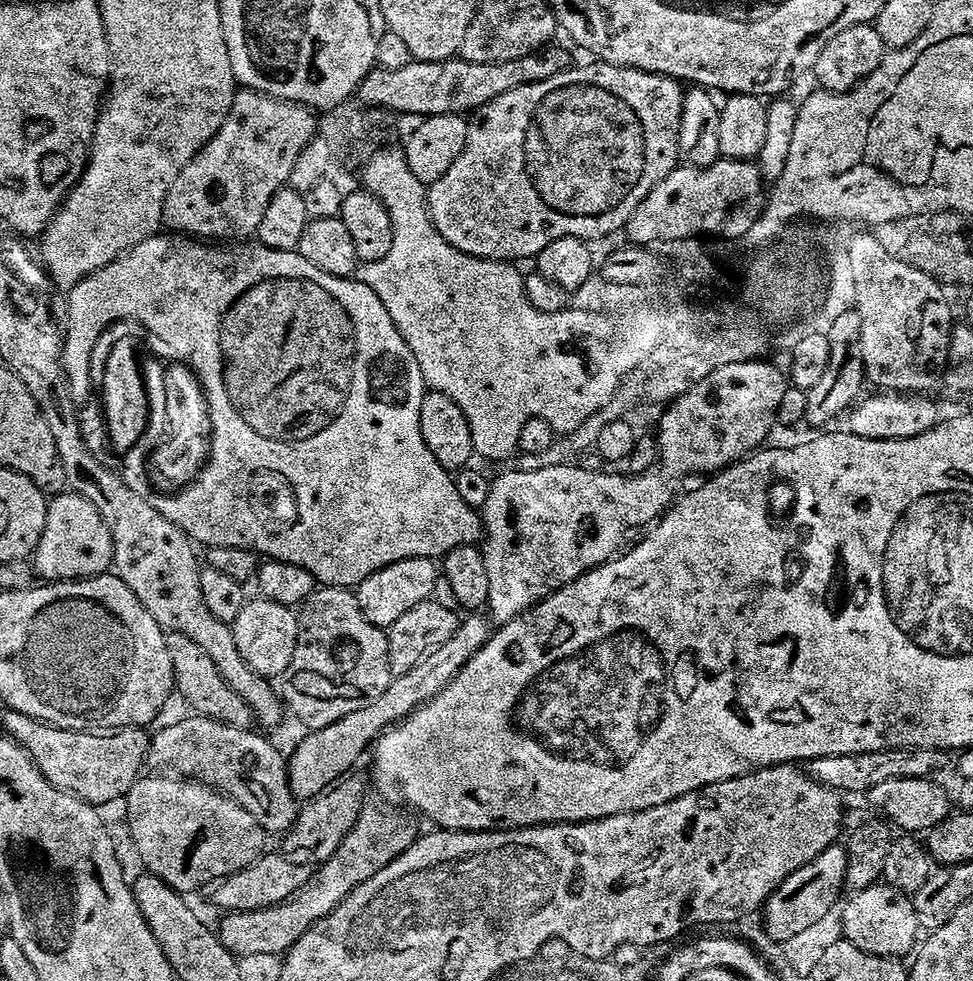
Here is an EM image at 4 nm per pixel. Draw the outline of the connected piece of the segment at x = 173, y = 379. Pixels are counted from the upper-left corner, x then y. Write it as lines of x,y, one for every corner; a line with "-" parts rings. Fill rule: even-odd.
190,358
176,360
172,365
169,363
166,369
165,380
169,396
166,439
168,438
168,444
172,449
160,448
157,452
155,449
150,456
150,468
154,474
162,474
163,480
182,484
182,481
192,478
200,470
206,458
206,450
214,447
217,422
214,420
212,402
208,402
210,394
206,392
206,386
202,386
199,378
194,378
196,371
192,360
-
179,444
184,448
176,448

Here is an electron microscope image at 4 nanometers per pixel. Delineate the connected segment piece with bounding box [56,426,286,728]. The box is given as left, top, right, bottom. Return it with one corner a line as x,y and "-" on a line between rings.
65,427
62,430
61,440
56,445
58,446
60,461
64,467
67,487
77,496
85,496
93,506
100,509
100,517
103,518
108,529
112,532
115,574
120,576
126,585
130,586
134,594
138,596
138,601
146,606
146,609
154,616
155,621
160,624
165,633
177,632
182,634
186,638
190,638
190,642
202,646
202,650
206,650
206,654
210,654
210,658
218,666
224,680
247,702
259,723
261,720
268,728
278,727
283,722
284,716
286,717
284,701
281,700
280,693
274,687
273,681
267,676
259,676
244,661
242,654
238,654
238,646
234,642
231,627
218,618
214,618
214,614
210,614
210,606
206,606
206,598
202,598
202,582
200,581
202,564
200,560
199,562
196,561
195,550
197,551
197,549
194,547
193,541
189,540
188,535
177,524
170,522
170,518
163,517
154,508
150,500
134,494
126,486
120,474
112,473
107,468
109,465
105,461
98,459
94,454
90,454
79,427

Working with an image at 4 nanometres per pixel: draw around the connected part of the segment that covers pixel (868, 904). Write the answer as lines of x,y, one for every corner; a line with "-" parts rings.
877,882
847,898
849,900
844,908
842,936
854,946
858,946
858,950
871,956
904,958
908,951
911,953
917,947
922,929
909,893
899,892
887,882

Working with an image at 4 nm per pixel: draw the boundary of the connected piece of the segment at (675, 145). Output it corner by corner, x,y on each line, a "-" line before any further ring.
642,72
642,162
648,162
648,172
638,182
636,190
632,192
632,198
628,198
616,212
608,214
600,222
600,233
605,238
611,237
612,232
627,229
632,215
659,184
672,172
675,172
680,160
680,119
682,118
682,106
686,95
681,81
671,80
668,76
656,76
653,72

